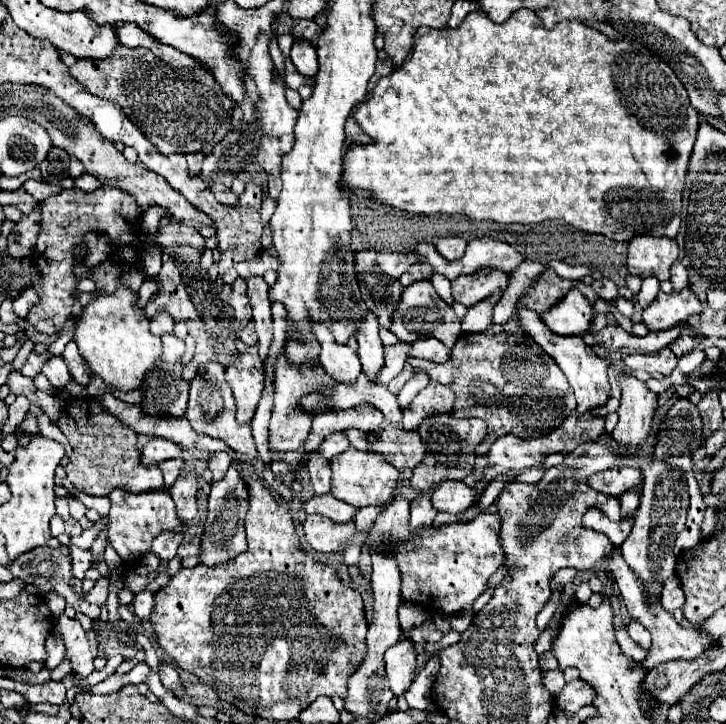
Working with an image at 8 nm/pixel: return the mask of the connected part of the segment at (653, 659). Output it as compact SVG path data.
M614 546L614 554L610 560L606 560L600 570L608 572L614 576L616 586L620 588L620 596L626 604L626 610L630 614L632 620L640 622L650 634L652 634L652 646L648 650L648 656L644 660L644 664L648 664L648 668L654 668L656 664L674 660L674 658L696 658L698 654L702 654L702 650L706 650L706 646L710 646L710 638L706 638L706 634L702 634L698 628L692 626L680 626L674 616L670 612L666 612L660 606L660 600L656 596L650 596L646 590L646 584L642 582L640 576L634 574L634 570L624 562L622 554L620 554L620 546Z

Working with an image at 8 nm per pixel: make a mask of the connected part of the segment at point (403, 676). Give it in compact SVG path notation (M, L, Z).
M402 634L402 640L386 650L384 662L390 690L394 692L394 696L402 696L416 678L418 662L418 652L414 650L414 642L408 638L408 634Z

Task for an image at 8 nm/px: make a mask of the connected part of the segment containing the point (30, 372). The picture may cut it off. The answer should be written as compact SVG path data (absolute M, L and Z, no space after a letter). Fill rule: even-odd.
M30 352L26 364L22 366L20 372L26 374L26 376L30 376L30 378L34 378L34 376L40 374L40 368L42 368L42 364L44 364L48 358L50 358L48 352L42 352L42 354L38 354L38 352Z

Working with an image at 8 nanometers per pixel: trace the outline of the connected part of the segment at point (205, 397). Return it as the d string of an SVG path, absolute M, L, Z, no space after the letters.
M208 362L208 364L204 364L204 370L206 370L204 374L196 376L190 382L190 400L188 400L188 410L186 410L188 422L200 434L220 438L236 454L246 456L246 458L256 456L256 446L254 446L254 438L252 438L250 426L236 422L236 402L232 398L230 384L224 380L224 372L226 372L224 364L220 364L220 362Z

